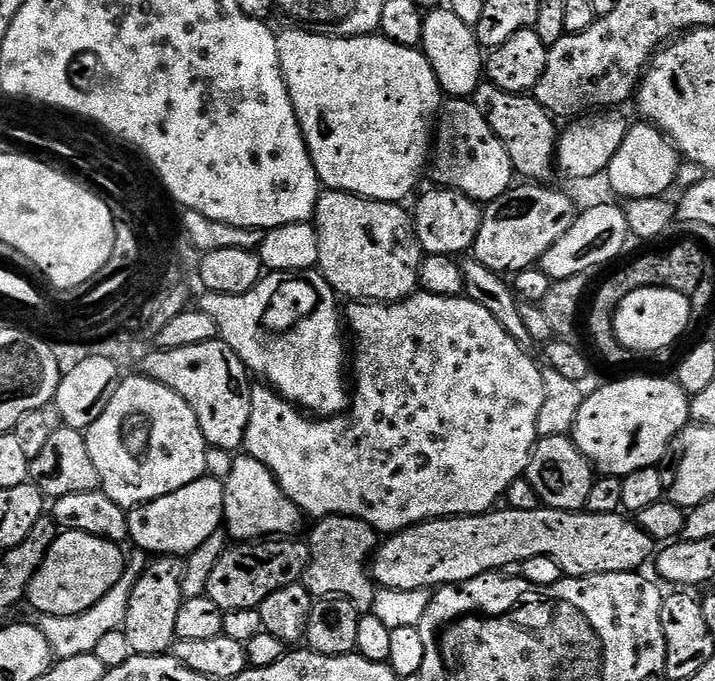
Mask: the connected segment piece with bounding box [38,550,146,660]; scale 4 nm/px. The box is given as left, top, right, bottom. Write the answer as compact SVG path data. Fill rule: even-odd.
M136 550L133 556L127 557L124 573L90 610L82 610L82 614L70 614L69 616L55 616L54 614L43 614L39 617L38 626L42 634L46 634L46 642L50 642L52 654L56 660L65 660L66 658L78 658L78 654L92 652L94 646L105 636L110 634L110 630L121 630L126 618L126 606L130 602L130 590L134 590L134 582L138 582L140 575L144 573L146 567L145 553Z

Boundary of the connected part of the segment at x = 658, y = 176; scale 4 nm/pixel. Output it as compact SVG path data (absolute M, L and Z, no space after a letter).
M639 123L629 127L626 138L622 138L622 146L618 146L618 154L614 154L606 173L609 186L618 195L624 196L625 201L664 196L667 188L675 182L680 164L682 165L682 157L677 152L676 145L655 124Z

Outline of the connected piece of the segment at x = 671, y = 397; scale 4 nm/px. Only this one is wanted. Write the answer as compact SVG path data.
M628 376L625 380L612 380L609 384L601 386L597 392L589 391L582 402L582 410L578 410L578 418L574 422L571 430L571 438L578 446L578 450L582 450L582 454L593 466L597 473L606 476L619 476L621 478L634 474L634 470L646 470L647 468L657 467L661 463L664 455L667 452L667 447L670 446L672 439L679 437L684 429L689 427L688 419L688 402L689 395L681 390L679 383L675 379L663 380L660 376Z

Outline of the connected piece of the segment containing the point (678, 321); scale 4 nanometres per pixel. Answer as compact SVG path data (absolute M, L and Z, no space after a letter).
M643 288L622 298L614 318L614 330L618 342L622 342L629 353L660 352L678 343L693 320L692 301L685 293L669 288Z

